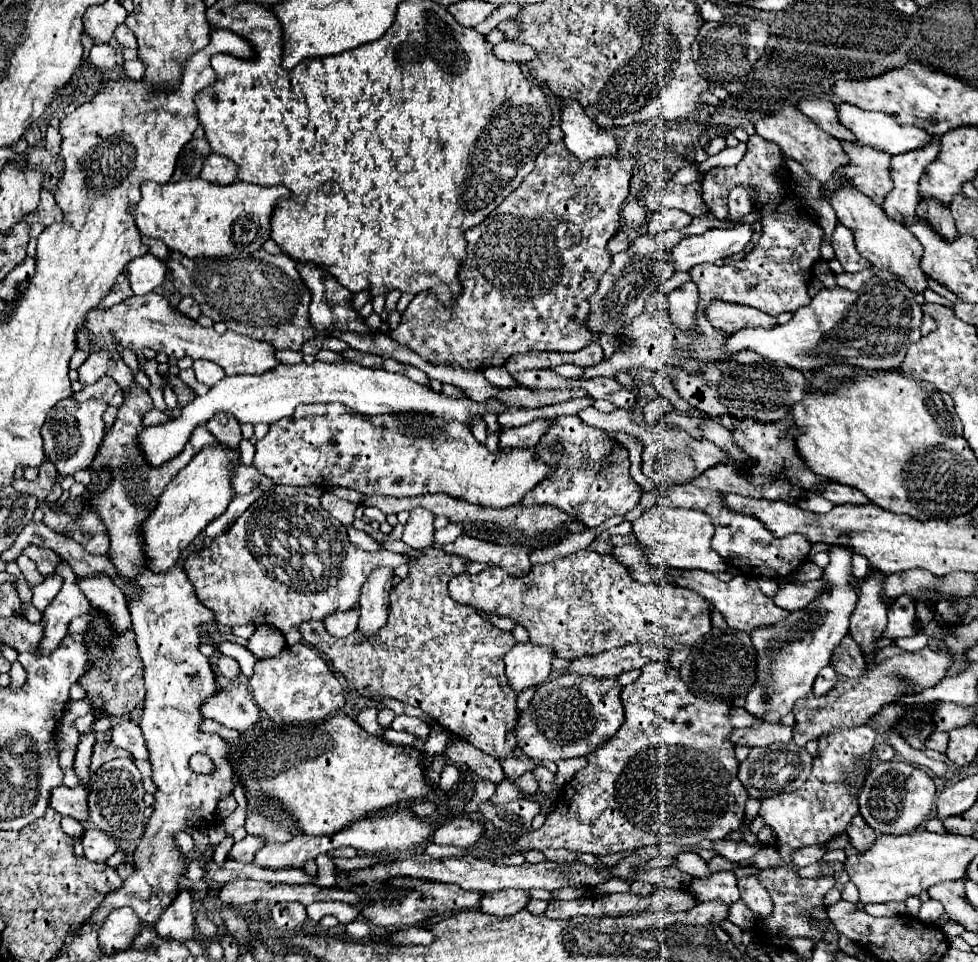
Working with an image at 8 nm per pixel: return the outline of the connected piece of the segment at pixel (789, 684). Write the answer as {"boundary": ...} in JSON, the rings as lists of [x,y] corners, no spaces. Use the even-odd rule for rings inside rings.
{"boundary":[[[833,548],[829,552],[831,564],[825,568],[825,582],[831,582],[831,592],[825,592],[805,610],[791,612],[789,618],[773,628],[757,628],[751,640],[757,648],[757,684],[747,698],[745,710],[763,722],[779,722],[781,716],[793,710],[793,704],[811,692],[819,670],[831,660],[833,650],[849,632],[849,616],[857,606],[857,592],[851,588],[851,552],[847,548]]]}

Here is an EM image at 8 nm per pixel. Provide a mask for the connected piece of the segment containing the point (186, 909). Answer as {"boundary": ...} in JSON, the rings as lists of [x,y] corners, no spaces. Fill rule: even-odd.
{"boundary":[[[179,888],[177,898],[169,908],[161,914],[161,918],[153,924],[155,932],[163,938],[175,938],[175,940],[189,940],[189,936],[195,934],[195,918],[191,912],[191,894],[187,888]]]}

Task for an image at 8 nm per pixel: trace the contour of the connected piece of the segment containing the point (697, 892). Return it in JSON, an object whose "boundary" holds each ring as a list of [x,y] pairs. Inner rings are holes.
{"boundary":[[[715,872],[709,878],[693,878],[689,890],[697,902],[721,900],[723,904],[735,904],[739,900],[737,878],[733,872]]]}

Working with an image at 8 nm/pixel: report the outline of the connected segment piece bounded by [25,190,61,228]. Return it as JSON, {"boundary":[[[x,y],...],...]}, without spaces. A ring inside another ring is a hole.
{"boundary":[[[41,190],[41,202],[39,202],[37,210],[25,218],[25,222],[27,222],[29,226],[39,222],[39,224],[43,224],[45,228],[51,226],[51,224],[55,224],[55,222],[61,222],[61,210],[57,208],[57,204],[55,204],[51,192]]]}

